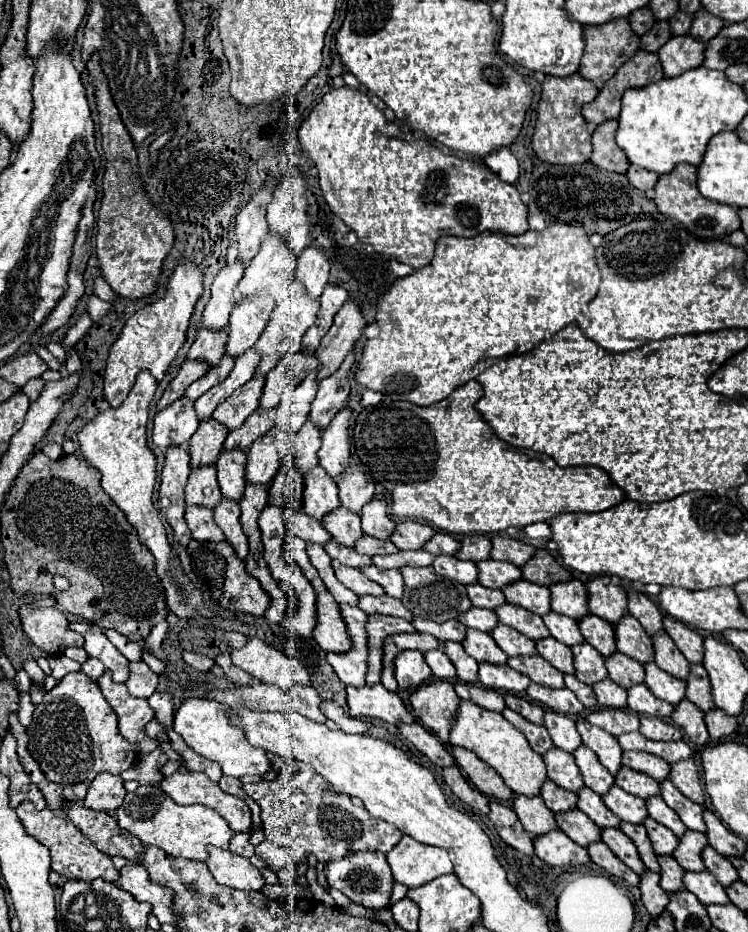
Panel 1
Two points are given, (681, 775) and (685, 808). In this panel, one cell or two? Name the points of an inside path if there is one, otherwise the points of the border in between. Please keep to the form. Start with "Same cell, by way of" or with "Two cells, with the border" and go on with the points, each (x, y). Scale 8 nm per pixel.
Two cells, with the border (668, 780), (671, 780), (671, 783), (685, 797), (699, 805), (704, 805)

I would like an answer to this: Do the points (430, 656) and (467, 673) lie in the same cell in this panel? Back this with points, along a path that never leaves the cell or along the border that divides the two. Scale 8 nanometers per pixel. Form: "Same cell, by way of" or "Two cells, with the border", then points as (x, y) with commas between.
Two cells, with the border (439, 648), (443, 653), (445, 653), (445, 655), (447, 655), (447, 657), (449, 657), (451, 663), (455, 666), (457, 672), (457, 681)

